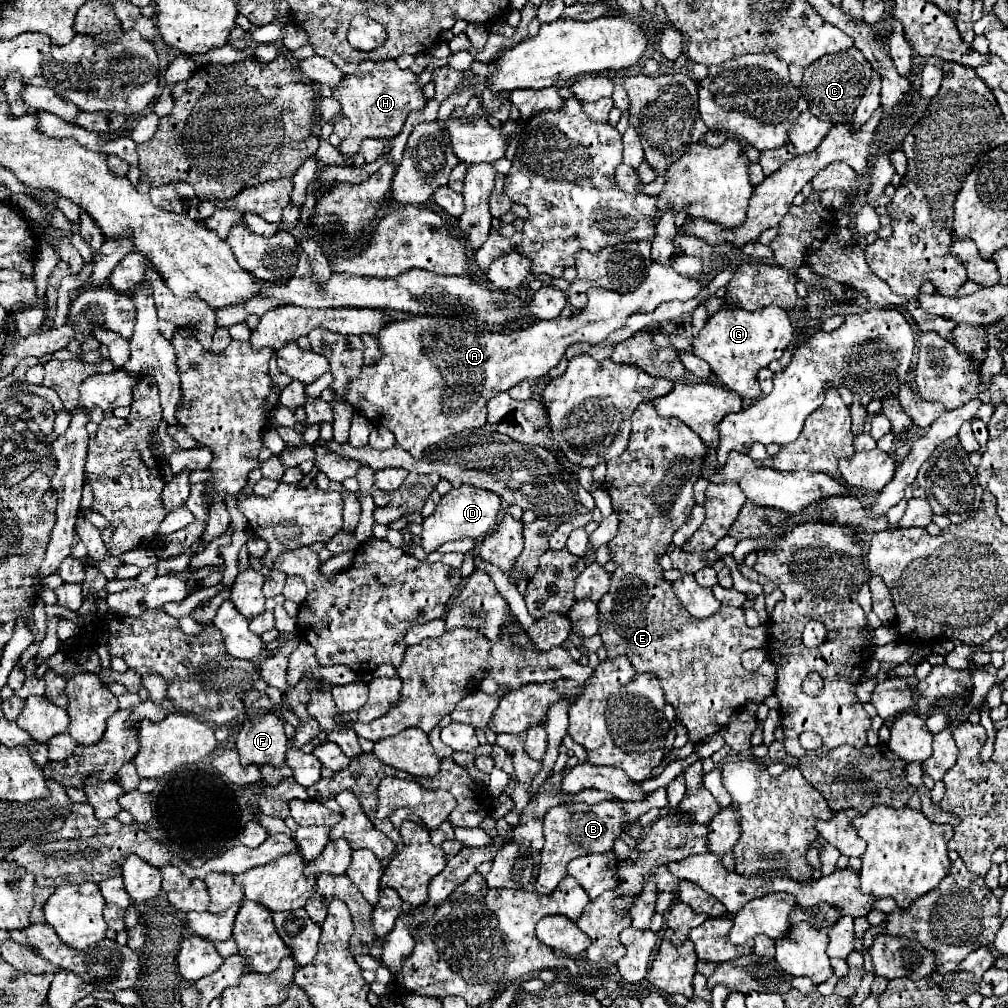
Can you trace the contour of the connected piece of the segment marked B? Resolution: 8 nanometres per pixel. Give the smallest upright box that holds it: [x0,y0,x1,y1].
[537,788,667,894]

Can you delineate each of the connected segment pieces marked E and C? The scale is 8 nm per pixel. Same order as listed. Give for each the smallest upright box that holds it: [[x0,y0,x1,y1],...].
[[599,404,773,742],[801,50,871,122]]

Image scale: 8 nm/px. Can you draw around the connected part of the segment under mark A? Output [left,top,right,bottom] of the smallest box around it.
[345,262,709,458]

